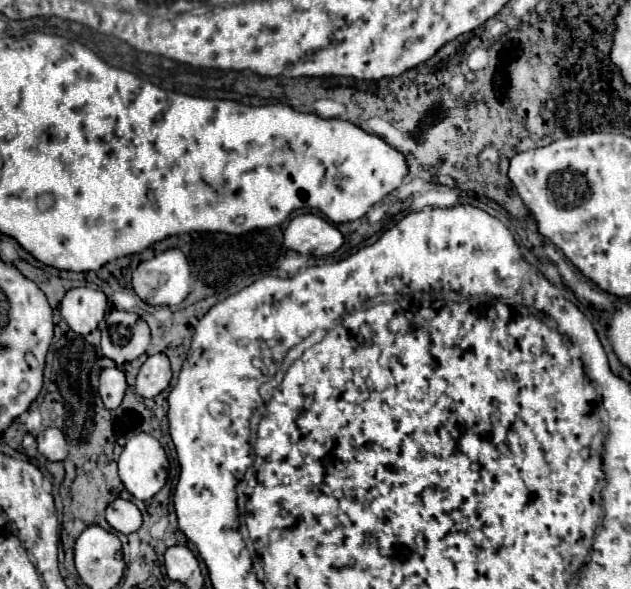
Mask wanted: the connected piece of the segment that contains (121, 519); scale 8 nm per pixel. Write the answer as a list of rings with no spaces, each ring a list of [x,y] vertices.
[[[116,499],[106,507],[106,521],[120,533],[134,533],[142,525],[142,513],[132,501]]]

